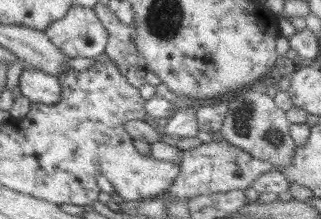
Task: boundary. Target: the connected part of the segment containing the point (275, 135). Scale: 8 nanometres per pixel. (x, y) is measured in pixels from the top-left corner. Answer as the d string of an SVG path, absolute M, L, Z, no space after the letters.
M251 87L234 95L230 103L229 115L221 131L225 140L279 168L293 165L293 156L298 145L292 136L292 123L287 119L287 111L281 109L273 97L261 93L258 87Z

